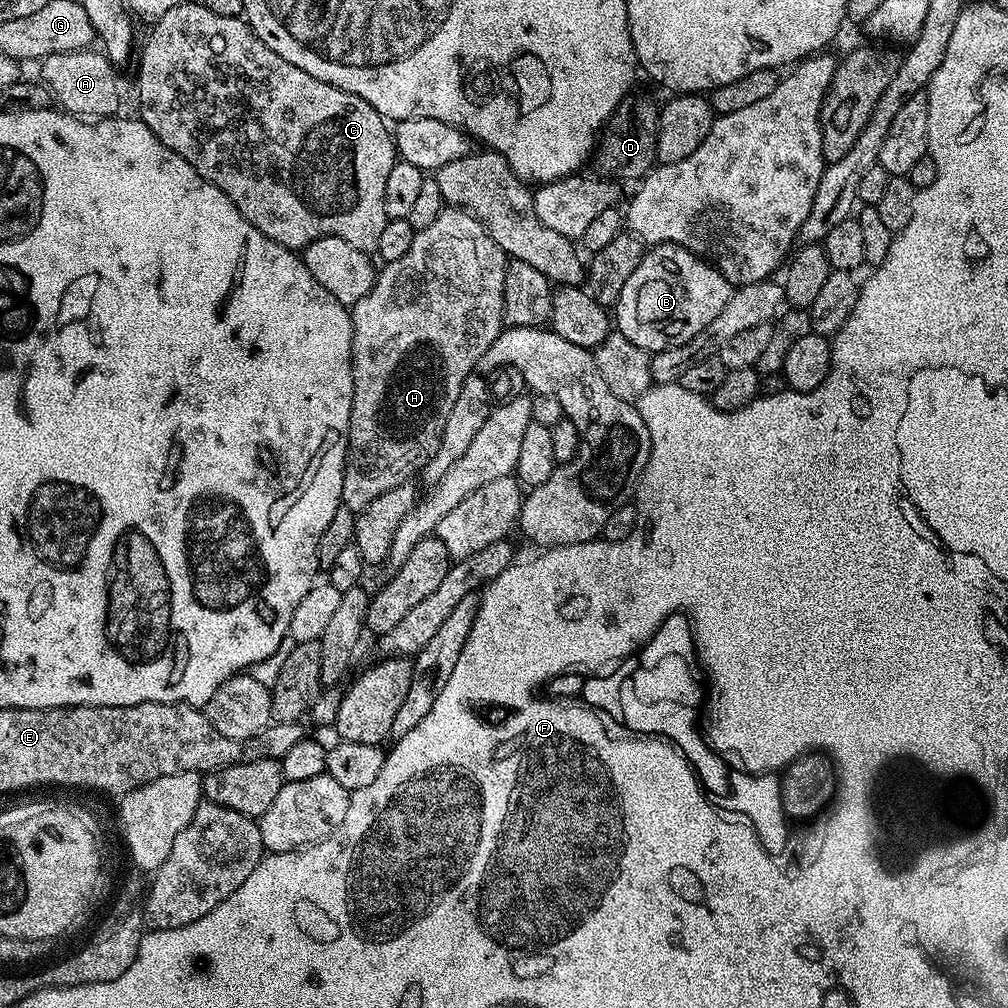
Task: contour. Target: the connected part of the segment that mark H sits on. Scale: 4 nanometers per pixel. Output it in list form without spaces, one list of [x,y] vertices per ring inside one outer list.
[[[445,207],[443,212],[434,218],[430,226],[419,229],[410,245],[410,250],[402,254],[394,262],[384,264],[376,273],[374,286],[357,304],[351,305],[352,313],[352,377],[354,378],[354,398],[350,410],[350,430],[348,431],[348,452],[344,456],[344,477],[342,478],[342,504],[350,511],[358,513],[378,494],[386,494],[386,490],[394,490],[394,486],[407,484],[412,475],[419,473],[434,458],[438,446],[442,442],[442,430],[446,430],[446,418],[450,418],[450,409],[458,402],[458,394],[462,390],[462,382],[477,371],[480,359],[490,350],[494,338],[504,331],[504,291],[506,290],[506,270],[510,260],[504,251],[490,238],[486,226],[465,212],[463,208]]]

